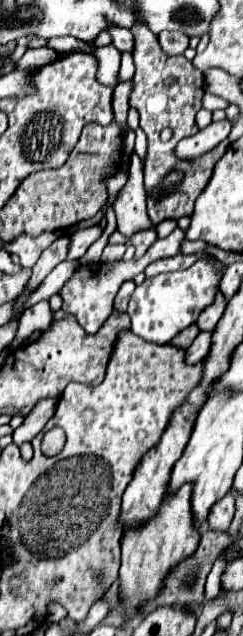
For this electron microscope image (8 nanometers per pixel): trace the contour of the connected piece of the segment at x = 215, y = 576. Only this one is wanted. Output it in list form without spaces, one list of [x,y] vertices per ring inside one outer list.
[[[220,555],[213,564],[212,570],[209,573],[205,584],[205,599],[210,601],[214,599],[220,591],[220,578],[227,561]]]

